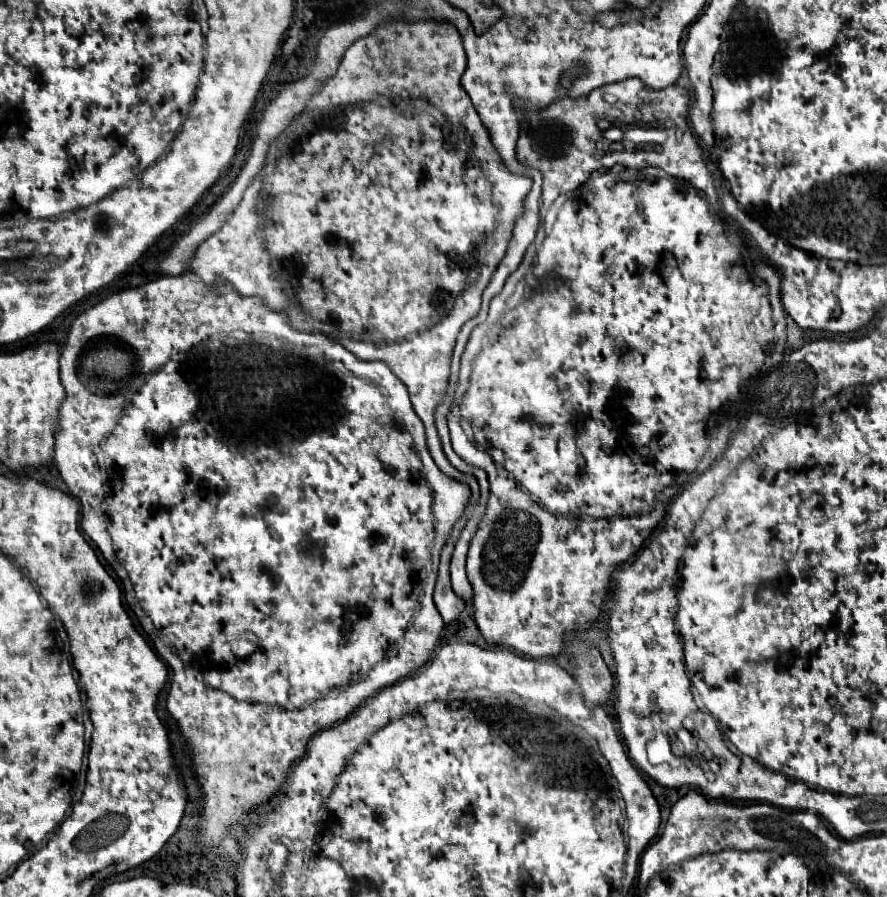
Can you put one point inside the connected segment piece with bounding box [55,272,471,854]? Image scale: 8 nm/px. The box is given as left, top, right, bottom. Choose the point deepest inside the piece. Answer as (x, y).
(269, 505)

